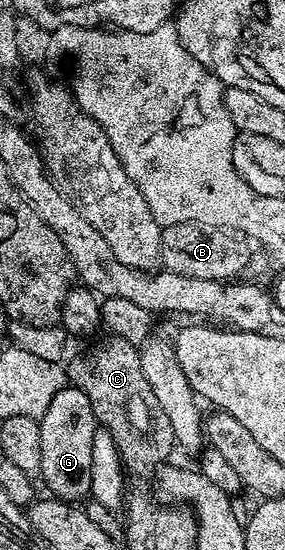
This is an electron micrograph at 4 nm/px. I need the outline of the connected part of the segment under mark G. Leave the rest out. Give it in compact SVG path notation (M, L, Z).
M73 385L58 387L52 401L44 404L43 415L40 415L40 479L46 482L51 496L61 499L63 503L81 504L90 495L92 485L92 441L96 430L96 420L92 401L88 401L86 394Z

